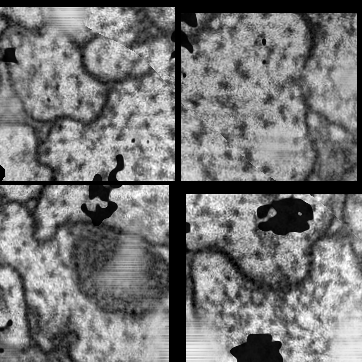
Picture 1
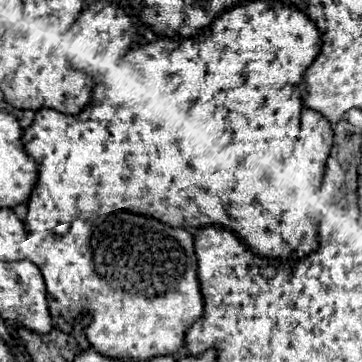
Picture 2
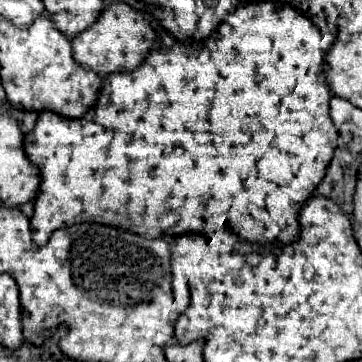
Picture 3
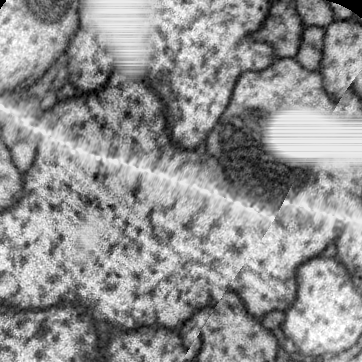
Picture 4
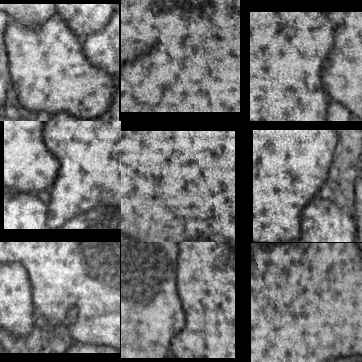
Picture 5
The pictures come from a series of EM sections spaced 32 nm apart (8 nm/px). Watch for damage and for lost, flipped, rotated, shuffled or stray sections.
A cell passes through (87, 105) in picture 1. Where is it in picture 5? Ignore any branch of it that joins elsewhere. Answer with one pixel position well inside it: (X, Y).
(49, 70)

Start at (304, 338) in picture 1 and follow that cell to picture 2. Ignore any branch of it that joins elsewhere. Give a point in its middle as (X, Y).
(317, 320)

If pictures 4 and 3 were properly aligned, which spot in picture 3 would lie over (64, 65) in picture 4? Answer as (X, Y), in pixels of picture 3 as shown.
(345, 202)

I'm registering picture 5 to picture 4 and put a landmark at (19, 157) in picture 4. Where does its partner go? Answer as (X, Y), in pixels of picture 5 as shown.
(339, 113)

